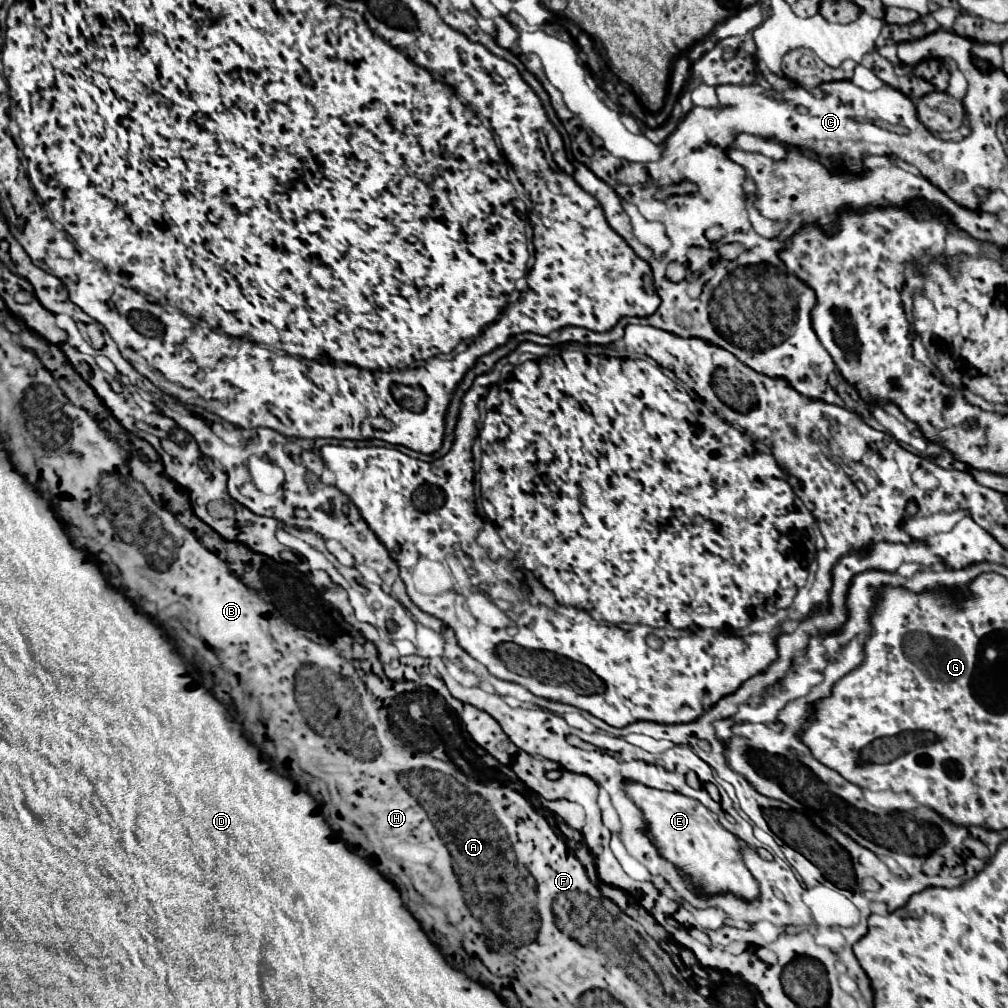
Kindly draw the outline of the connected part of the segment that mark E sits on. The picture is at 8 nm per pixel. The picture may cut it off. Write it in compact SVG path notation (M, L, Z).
M627 781L625 787L627 795L643 811L643 817L649 825L649 837L657 845L659 853L677 865L691 887L701 887L707 895L721 891L731 891L733 895L745 899L755 899L759 895L757 881L747 871L739 855L743 843L733 833L725 831L713 813L707 811L699 801L681 793L667 793L633 781Z

